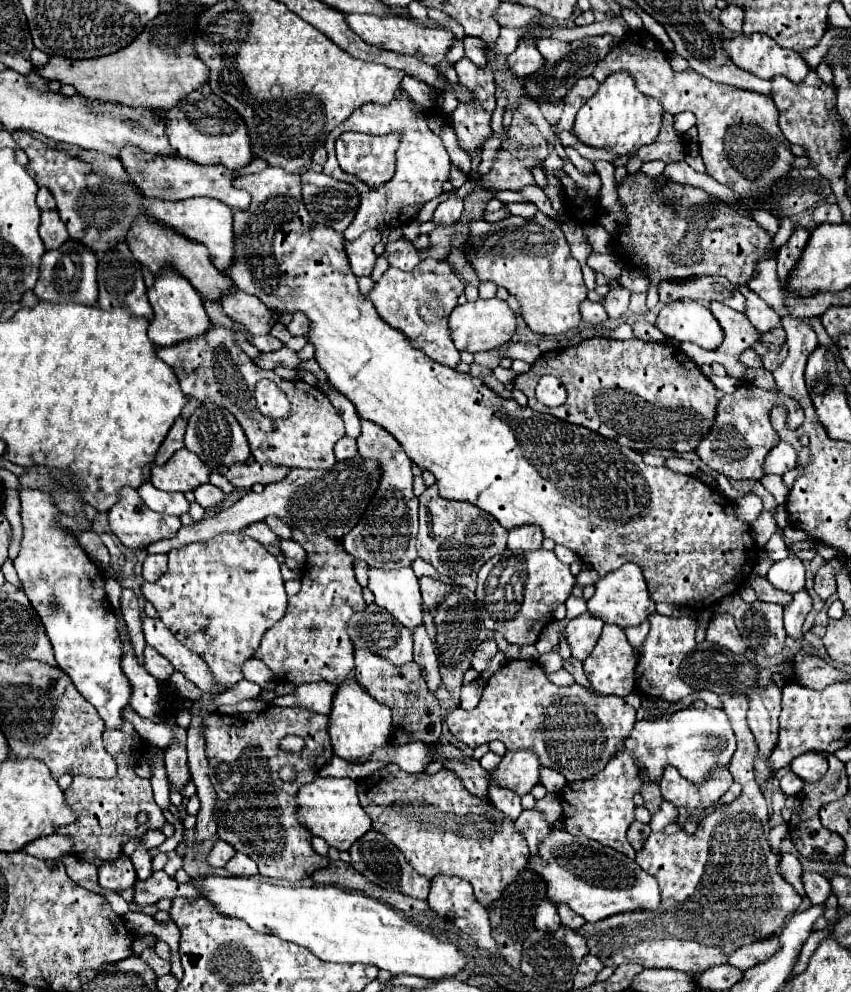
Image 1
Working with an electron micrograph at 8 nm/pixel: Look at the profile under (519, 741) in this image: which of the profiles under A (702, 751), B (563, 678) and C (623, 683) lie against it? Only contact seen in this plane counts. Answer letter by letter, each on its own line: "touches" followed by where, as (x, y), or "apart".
A: touches (608, 761)
B: touches (557, 684)
C: touches (605, 694)

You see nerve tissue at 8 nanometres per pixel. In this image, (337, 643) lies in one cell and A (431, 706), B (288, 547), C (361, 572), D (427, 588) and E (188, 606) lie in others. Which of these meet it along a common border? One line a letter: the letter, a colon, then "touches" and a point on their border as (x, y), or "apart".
A: touches (354, 662)
B: touches (302, 548)
C: touches (355, 575)
D: apart
E: touches (272, 626)

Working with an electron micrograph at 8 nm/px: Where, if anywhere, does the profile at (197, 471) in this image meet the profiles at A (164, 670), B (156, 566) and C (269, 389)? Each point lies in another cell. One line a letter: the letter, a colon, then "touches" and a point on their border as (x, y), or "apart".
A: apart
B: apart
C: apart

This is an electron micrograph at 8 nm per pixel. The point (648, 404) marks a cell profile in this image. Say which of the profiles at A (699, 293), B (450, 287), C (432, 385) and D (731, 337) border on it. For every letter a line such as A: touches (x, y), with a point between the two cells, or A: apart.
A: apart
B: apart
C: touches (585, 427)
D: touches (688, 356)

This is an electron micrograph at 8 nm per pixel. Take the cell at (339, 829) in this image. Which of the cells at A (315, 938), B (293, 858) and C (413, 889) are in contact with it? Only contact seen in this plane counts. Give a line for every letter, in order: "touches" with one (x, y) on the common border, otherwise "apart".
A: apart
B: touches (296, 807)
C: touches (358, 838)

